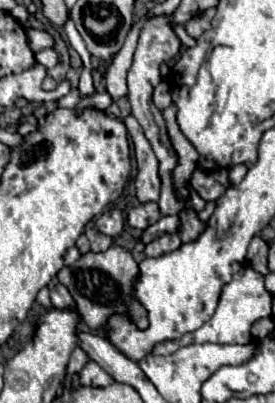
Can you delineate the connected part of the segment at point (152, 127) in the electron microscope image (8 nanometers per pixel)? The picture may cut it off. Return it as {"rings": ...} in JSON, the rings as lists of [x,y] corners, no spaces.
{"rings":[[[160,16],[160,18],[152,18],[146,22],[142,34],[140,34],[140,40],[138,40],[138,48],[134,52],[134,62],[132,62],[132,68],[128,72],[128,100],[130,100],[130,106],[132,106],[132,116],[140,122],[140,126],[144,128],[144,134],[146,138],[150,140],[154,152],[156,152],[156,158],[160,160],[160,178],[162,178],[162,194],[160,194],[160,200],[158,200],[158,206],[160,206],[160,212],[162,216],[168,216],[168,214],[178,214],[182,212],[184,206],[192,206],[196,212],[200,212],[206,205],[206,202],[192,190],[192,196],[188,202],[182,202],[174,196],[172,192],[172,182],[170,182],[170,170],[174,168],[176,164],[176,152],[172,150],[172,144],[170,144],[170,138],[166,134],[166,124],[164,124],[164,118],[162,118],[162,112],[152,104],[152,88],[162,80],[160,78],[160,64],[172,60],[180,50],[180,40],[178,36],[174,34],[172,26],[168,24],[168,16]]]}

